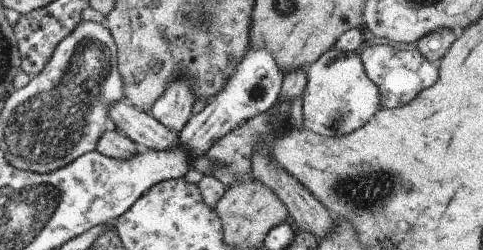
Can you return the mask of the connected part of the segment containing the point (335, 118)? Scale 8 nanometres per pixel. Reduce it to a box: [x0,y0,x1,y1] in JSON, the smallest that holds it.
[301,52,380,137]

